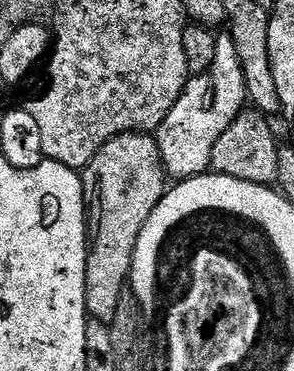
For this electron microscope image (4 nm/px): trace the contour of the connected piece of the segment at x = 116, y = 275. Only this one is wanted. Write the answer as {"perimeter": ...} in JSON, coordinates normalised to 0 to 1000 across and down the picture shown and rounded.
{"perimeter":[[[435,353],[391,367],[282,456],[282,501],[289,509],[289,555],[296,561],[296,674],[303,690],[289,706],[289,836],[333,871],[374,873],[405,833],[405,801],[442,771],[439,739],[452,730],[452,704],[469,695],[463,663],[473,633],[514,574],[554,542],[568,512],[568,464],[531,372],[490,353]]]}

